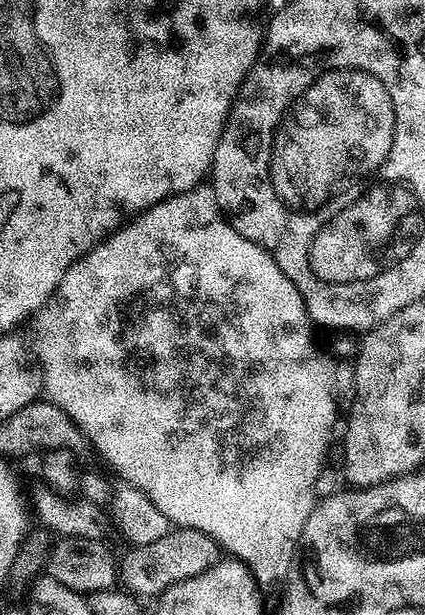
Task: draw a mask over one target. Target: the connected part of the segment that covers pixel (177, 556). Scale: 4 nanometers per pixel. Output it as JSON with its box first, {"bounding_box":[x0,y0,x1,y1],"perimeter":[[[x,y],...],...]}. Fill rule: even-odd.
{"bounding_box":[120,527,220,599],"perimeter":[[[177,527],[171,528],[168,535],[156,539],[156,543],[136,545],[129,551],[131,553],[120,557],[120,581],[129,592],[142,599],[157,598],[170,585],[192,579],[192,575],[208,571],[220,560],[220,546],[213,537],[204,535],[204,531]]]}

